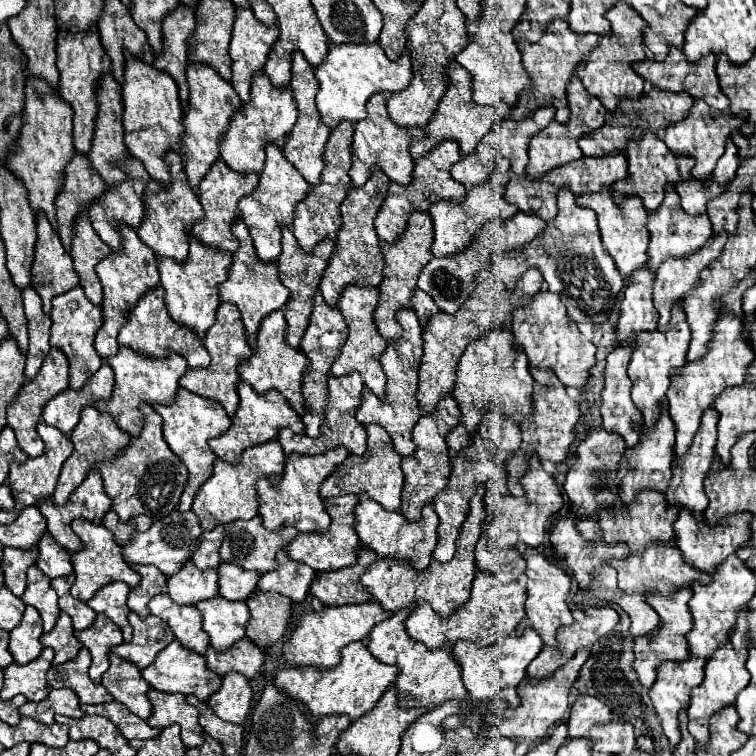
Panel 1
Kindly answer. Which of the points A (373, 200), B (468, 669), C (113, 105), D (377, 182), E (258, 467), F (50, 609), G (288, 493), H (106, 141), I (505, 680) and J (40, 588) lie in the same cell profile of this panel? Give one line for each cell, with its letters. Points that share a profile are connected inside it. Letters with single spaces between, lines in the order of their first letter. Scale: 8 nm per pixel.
A D
B I
C H
E
F J
G

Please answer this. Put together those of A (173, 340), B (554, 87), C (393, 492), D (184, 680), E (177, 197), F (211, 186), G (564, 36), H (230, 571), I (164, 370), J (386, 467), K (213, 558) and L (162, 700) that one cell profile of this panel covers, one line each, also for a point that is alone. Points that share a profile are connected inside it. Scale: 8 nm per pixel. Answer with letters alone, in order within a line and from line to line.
A
B G
C J
D
E
F
H
I
K
L

